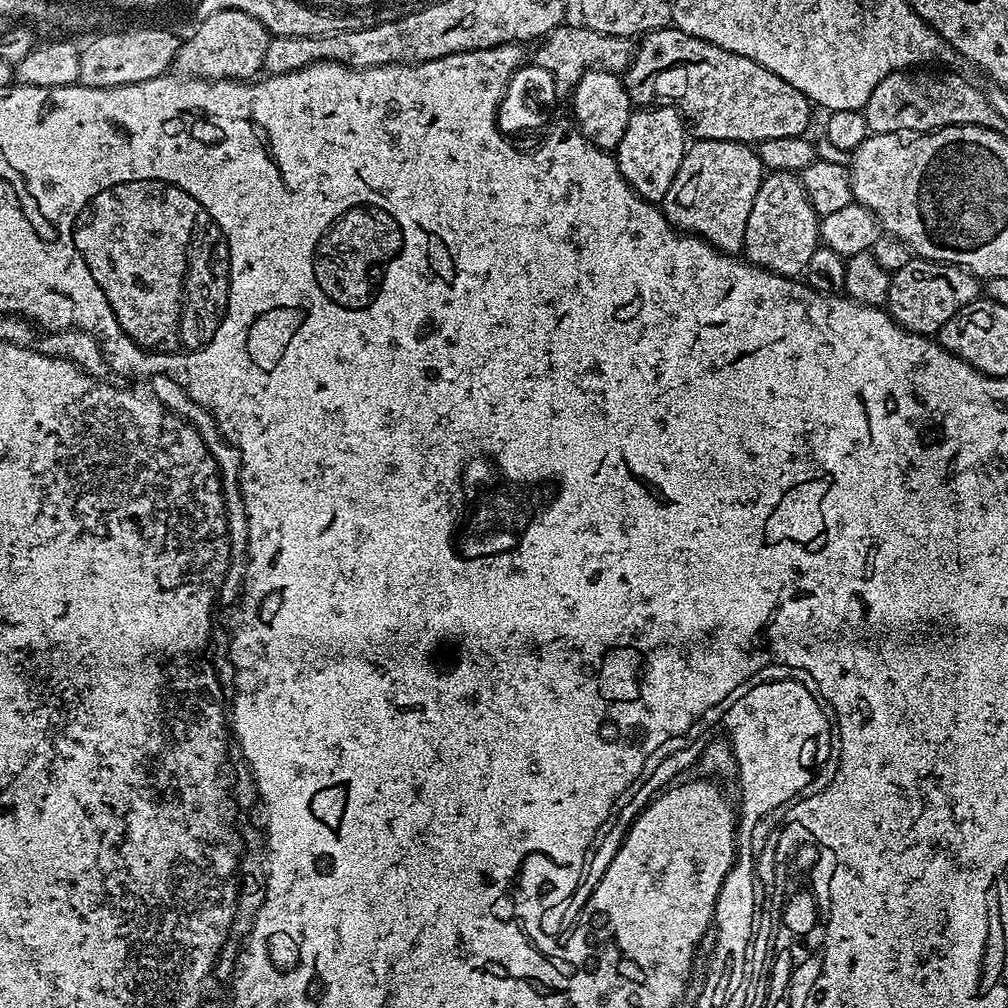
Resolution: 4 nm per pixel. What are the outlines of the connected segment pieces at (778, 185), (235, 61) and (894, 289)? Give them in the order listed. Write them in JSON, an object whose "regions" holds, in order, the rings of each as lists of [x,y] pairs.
{"regions":[[[[768,172],[760,181],[758,194],[754,194],[754,206],[750,206],[743,259],[779,276],[799,277],[821,243],[820,222],[797,173]]],[[[227,8],[195,25],[196,33],[185,39],[176,55],[175,71],[181,76],[191,76],[198,80],[242,80],[251,81],[256,71],[264,68],[264,59],[270,39],[268,32],[258,22],[242,10]]],[[[910,258],[906,266],[891,273],[891,278],[886,311],[907,332],[917,332],[920,336],[935,337],[940,328],[946,326],[954,314],[958,314],[958,310],[972,303],[982,292],[981,281],[971,276],[967,268],[943,264],[937,260]]]]}

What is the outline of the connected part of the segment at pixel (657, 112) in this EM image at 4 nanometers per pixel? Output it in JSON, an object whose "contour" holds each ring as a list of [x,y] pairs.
{"contour":[[[640,106],[633,111],[630,122],[626,122],[626,134],[614,149],[616,165],[626,178],[633,192],[649,202],[663,201],[678,166],[682,166],[686,147],[686,125],[684,117],[672,106]]]}

